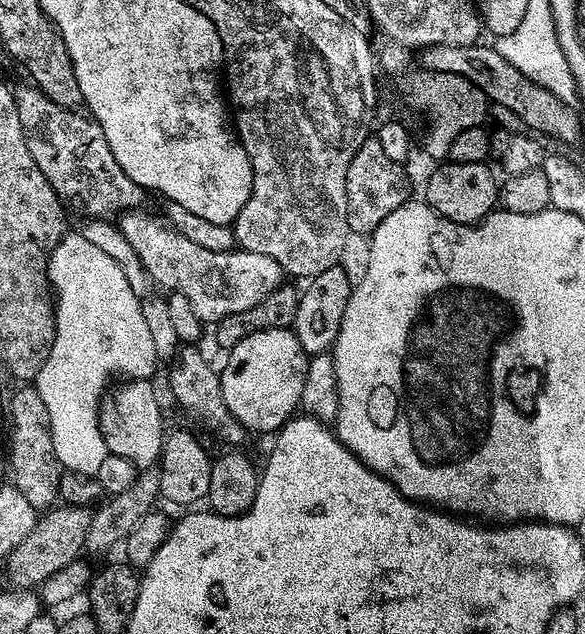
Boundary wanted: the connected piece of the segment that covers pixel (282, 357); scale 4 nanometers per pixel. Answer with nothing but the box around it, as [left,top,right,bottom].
[220,328,309,432]

